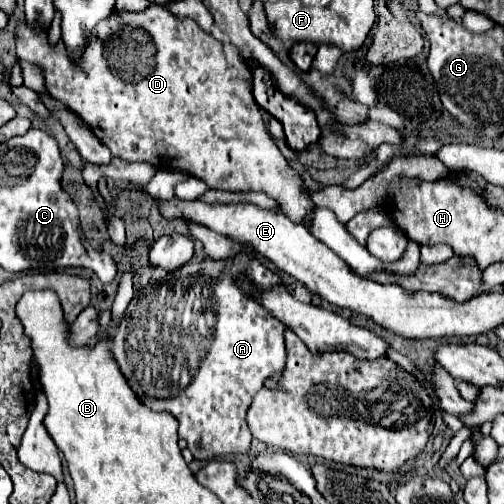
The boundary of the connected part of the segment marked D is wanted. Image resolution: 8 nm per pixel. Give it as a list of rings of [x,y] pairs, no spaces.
[[[155,3],[139,13],[113,11],[107,19],[95,25],[81,59],[75,59],[75,63],[63,41],[51,47],[47,31],[37,27],[37,23],[33,27],[33,23],[23,19],[15,27],[15,35],[17,57],[41,69],[47,91],[57,101],[73,109],[73,113],[83,119],[93,135],[111,149],[113,157],[129,163],[145,161],[167,171],[185,171],[207,183],[209,189],[263,191],[273,195],[273,199],[281,199],[281,209],[295,223],[301,223],[305,209],[315,207],[305,191],[303,179],[287,165],[285,157],[267,133],[261,119],[261,109],[253,99],[249,83],[239,77],[239,71],[233,65],[227,63],[221,41],[197,27],[193,19],[179,19],[165,11],[163,5]]]

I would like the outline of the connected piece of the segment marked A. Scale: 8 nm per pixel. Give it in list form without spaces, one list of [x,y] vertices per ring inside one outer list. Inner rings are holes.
[[[243,247],[241,255],[229,263],[191,259],[181,269],[185,271],[183,291],[165,291],[169,293],[167,301],[161,301],[149,287],[141,289],[141,303],[127,307],[109,351],[139,401],[153,411],[167,411],[179,421],[179,437],[189,443],[195,459],[209,461],[225,453],[247,453],[251,447],[247,409],[255,393],[263,387],[263,381],[283,369],[287,351],[283,341],[285,327],[259,303],[245,297],[233,279],[247,275],[261,289],[273,287],[281,279],[263,267],[249,247]],[[151,293],[153,299],[149,301],[153,303],[145,299]],[[177,293],[187,295],[183,317],[189,319],[189,315],[195,315],[195,321],[191,317],[187,327],[183,325],[181,347],[179,343],[173,345],[175,339],[169,339],[173,333],[163,325],[163,315],[169,307],[175,307],[173,297]]]

